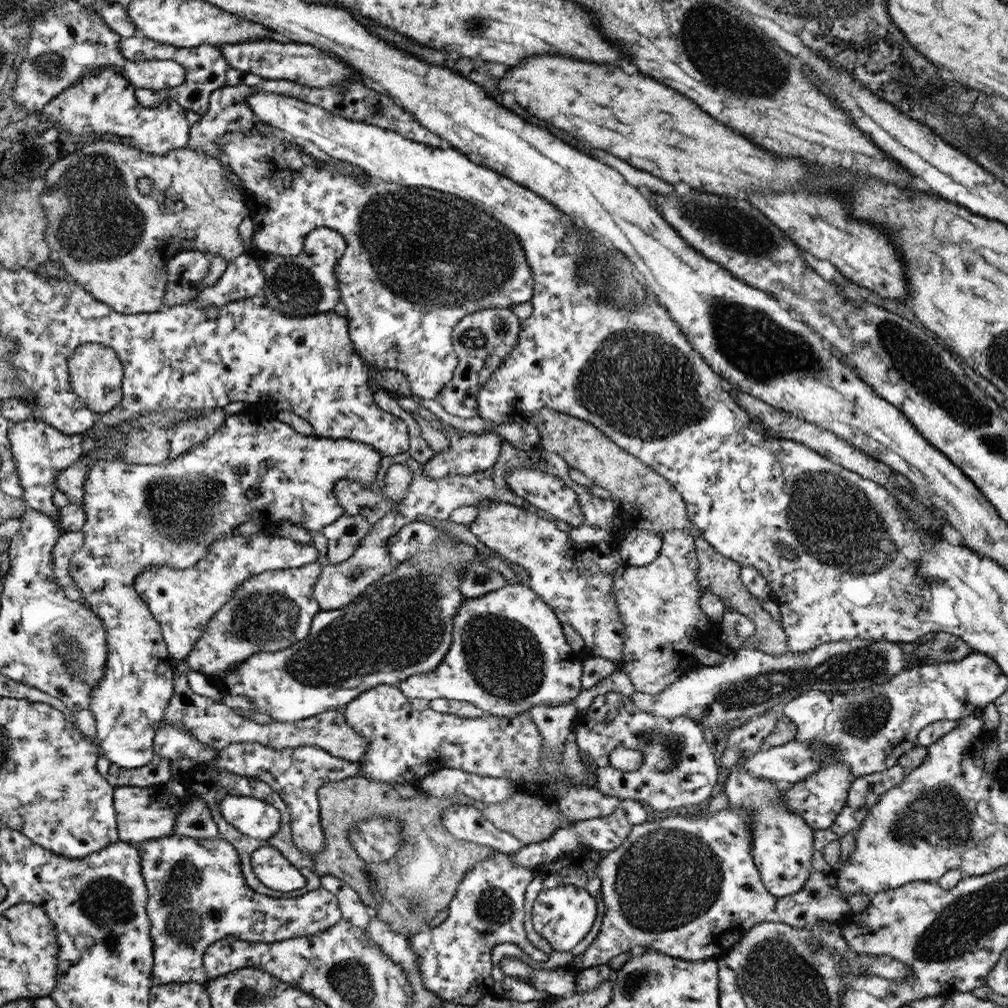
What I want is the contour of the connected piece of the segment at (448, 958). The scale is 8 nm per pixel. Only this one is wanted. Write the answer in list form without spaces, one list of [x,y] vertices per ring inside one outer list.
[[[496,851],[489,860],[478,862],[466,872],[462,883],[458,886],[452,901],[448,906],[448,919],[435,927],[424,927],[410,935],[410,947],[418,955],[418,969],[420,969],[425,988],[445,1000],[446,1003],[456,1003],[473,1007],[486,992],[488,983],[493,982],[492,949],[498,944],[510,942],[526,951],[536,962],[545,961],[548,955],[536,948],[527,937],[524,918],[524,893],[532,882],[537,871],[521,868],[513,862],[513,856]]]

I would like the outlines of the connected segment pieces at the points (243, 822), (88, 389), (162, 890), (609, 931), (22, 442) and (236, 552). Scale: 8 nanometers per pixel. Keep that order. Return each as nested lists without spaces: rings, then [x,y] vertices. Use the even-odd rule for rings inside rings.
[[[222,796],[217,806],[216,815],[226,819],[230,825],[234,825],[240,833],[257,840],[273,840],[280,830],[281,814],[274,805],[268,802],[248,796]]]
[[[86,342],[77,346],[70,356],[67,365],[68,381],[74,393],[88,409],[103,414],[120,404],[123,393],[124,368],[114,349],[98,342]]]
[[[170,835],[162,839],[136,843],[141,856],[141,873],[150,884],[150,919],[154,920],[153,984],[190,983],[208,980],[204,965],[206,950],[217,940],[236,937],[251,943],[277,943],[294,937],[311,937],[341,920],[340,906],[334,893],[320,887],[296,898],[274,898],[260,894],[247,884],[242,863],[234,845],[228,840],[192,839]]]
[[[691,809],[681,811],[676,816],[666,817],[663,820],[646,821],[642,824],[636,824],[628,839],[610,852],[604,851],[598,866],[596,866],[595,876],[600,879],[601,890],[605,903],[605,916],[603,917],[602,926],[596,940],[588,946],[584,954],[574,956],[572,959],[571,969],[582,970],[596,965],[608,964],[610,958],[628,953],[633,950],[634,946],[641,946],[644,948],[654,948],[658,952],[662,952],[668,956],[679,958],[686,961],[699,961],[706,959],[714,959],[716,962],[721,962],[724,955],[734,944],[740,940],[748,929],[760,924],[768,922],[768,917],[772,915],[777,898],[772,896],[764,887],[759,876],[758,868],[755,866],[753,854],[751,853],[751,838],[750,838],[750,824],[752,824],[752,811],[750,809],[723,809],[715,814],[706,814],[706,816],[696,816]]]
[[[32,417],[12,424],[9,429],[10,447],[14,453],[14,463],[20,469],[22,487],[25,488],[23,501],[33,510],[43,512],[53,520],[61,520],[61,512],[54,503],[57,492],[57,476],[82,456],[82,435],[64,434],[44,420]]]
[[[238,531],[224,540],[216,540],[204,560],[190,568],[150,568],[136,579],[136,591],[149,605],[152,614],[161,624],[170,656],[185,660],[194,644],[205,634],[214,615],[229,602],[242,583],[264,571],[305,567],[317,562],[318,550],[313,544],[302,544],[291,538],[274,536],[244,537]]]

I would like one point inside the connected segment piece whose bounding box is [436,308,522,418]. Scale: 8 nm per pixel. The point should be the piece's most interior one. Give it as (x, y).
(482, 340)

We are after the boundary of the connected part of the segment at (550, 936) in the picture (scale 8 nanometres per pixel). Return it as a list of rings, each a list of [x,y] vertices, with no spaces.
[[[556,886],[540,891],[533,903],[532,922],[538,934],[541,934],[556,951],[569,951],[584,940],[592,924],[598,917],[598,902],[586,889],[578,886]]]

